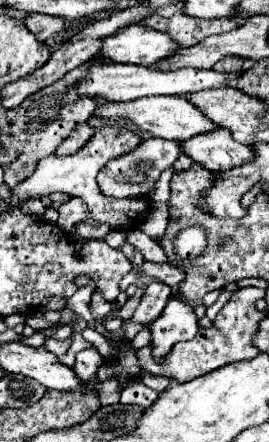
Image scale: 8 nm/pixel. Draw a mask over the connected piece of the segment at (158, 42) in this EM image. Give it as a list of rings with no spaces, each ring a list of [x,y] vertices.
[[[130,25],[112,37],[104,39],[102,55],[114,63],[134,63],[134,65],[154,65],[168,59],[178,51],[174,41],[146,25]]]

